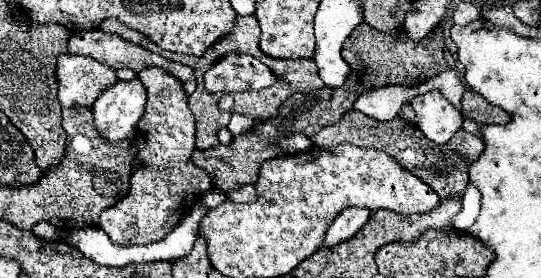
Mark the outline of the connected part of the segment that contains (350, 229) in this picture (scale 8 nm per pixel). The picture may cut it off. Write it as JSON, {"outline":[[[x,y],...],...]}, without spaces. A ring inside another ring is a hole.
{"outline":[[[344,208],[330,224],[324,246],[330,248],[344,240],[350,240],[368,222],[370,214],[372,214],[372,210],[366,210],[366,208]]]}

